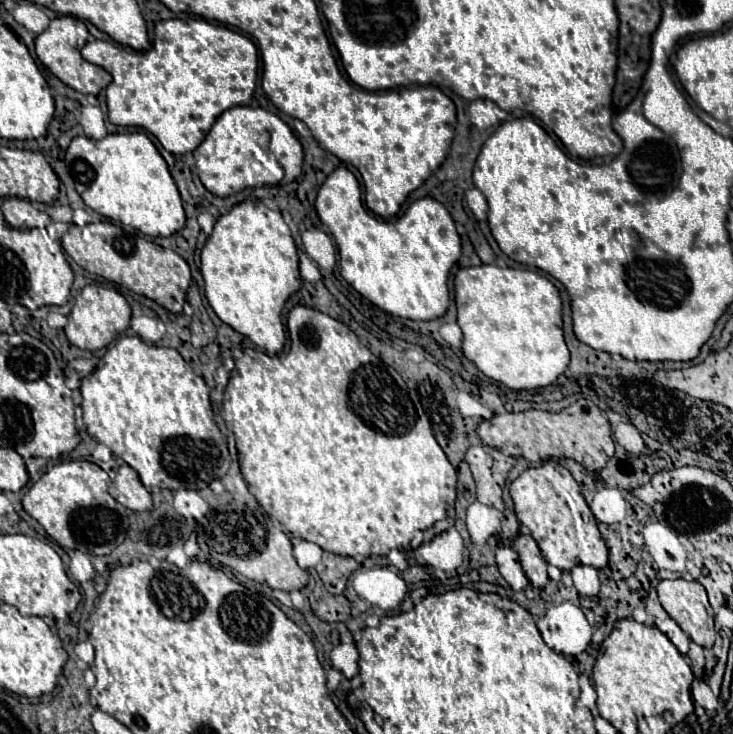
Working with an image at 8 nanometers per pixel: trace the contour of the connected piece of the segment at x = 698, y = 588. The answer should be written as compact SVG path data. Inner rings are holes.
M674 579L658 583L658 597L666 613L680 625L680 629L698 645L712 647L716 639L714 619L708 613L706 589L698 581Z

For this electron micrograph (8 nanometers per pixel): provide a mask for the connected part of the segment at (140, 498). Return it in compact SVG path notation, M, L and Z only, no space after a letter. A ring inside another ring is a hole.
M122 465L110 485L110 495L132 511L150 511L152 497L148 489L140 483L138 473L130 465Z

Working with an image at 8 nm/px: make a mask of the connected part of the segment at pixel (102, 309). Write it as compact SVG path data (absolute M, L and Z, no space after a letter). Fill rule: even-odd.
M86 285L76 297L76 303L68 315L68 325L64 327L64 331L72 345L80 349L96 351L112 343L128 327L130 327L130 305L126 303L126 299L113 287Z

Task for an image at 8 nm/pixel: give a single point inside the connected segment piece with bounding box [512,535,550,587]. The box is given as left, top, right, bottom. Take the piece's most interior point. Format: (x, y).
(533, 563)

